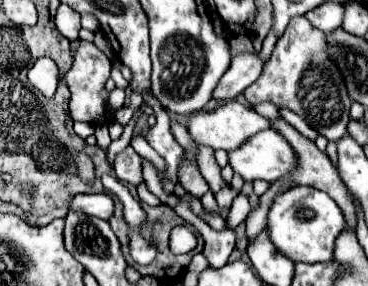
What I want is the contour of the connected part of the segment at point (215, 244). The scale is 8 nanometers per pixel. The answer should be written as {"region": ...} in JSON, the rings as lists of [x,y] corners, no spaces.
{"region":[[[179,200],[179,204],[177,204],[173,210],[175,210],[175,214],[179,214],[185,222],[193,224],[193,226],[201,232],[201,236],[203,236],[203,240],[205,240],[205,250],[203,250],[203,254],[205,254],[205,258],[209,260],[209,264],[211,264],[213,268],[225,266],[225,264],[227,264],[227,258],[229,258],[229,254],[233,252],[235,242],[237,242],[235,230],[221,230],[221,232],[213,230],[205,220],[201,220],[199,216],[195,216],[195,214],[191,212],[191,206],[187,200]]]}

